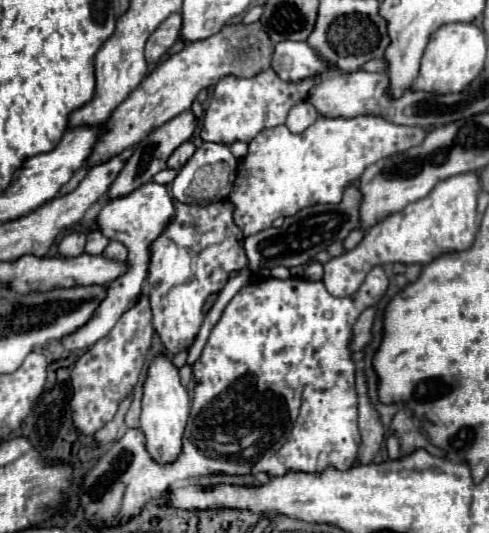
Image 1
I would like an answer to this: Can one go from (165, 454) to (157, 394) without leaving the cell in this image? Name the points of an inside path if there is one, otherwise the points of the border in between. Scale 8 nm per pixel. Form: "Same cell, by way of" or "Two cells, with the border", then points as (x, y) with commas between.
Same cell, by way of (164, 424)

